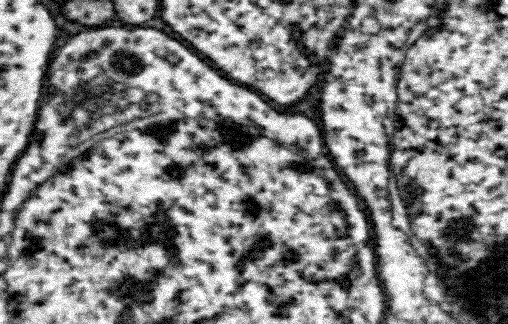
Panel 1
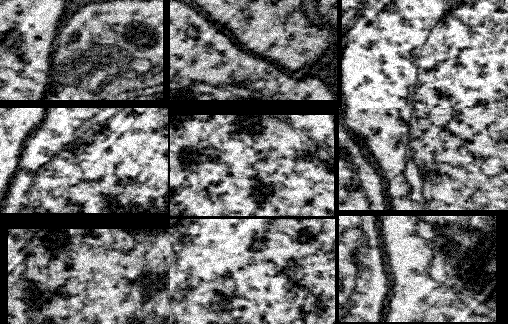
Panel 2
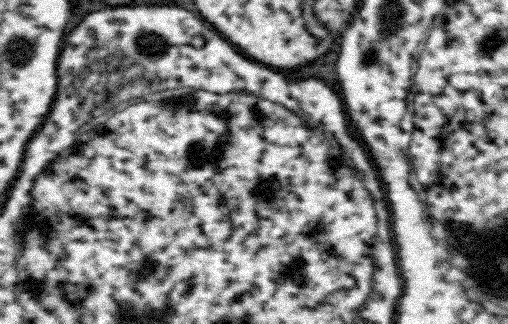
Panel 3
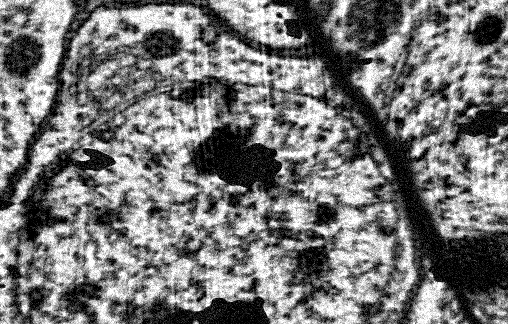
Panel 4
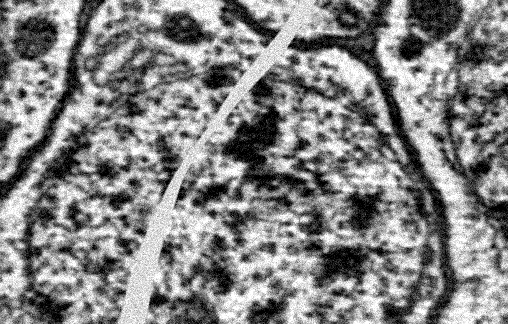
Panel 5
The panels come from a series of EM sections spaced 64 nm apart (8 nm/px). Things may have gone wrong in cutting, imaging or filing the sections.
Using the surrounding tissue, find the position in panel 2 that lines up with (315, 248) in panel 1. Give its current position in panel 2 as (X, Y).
(327, 231)

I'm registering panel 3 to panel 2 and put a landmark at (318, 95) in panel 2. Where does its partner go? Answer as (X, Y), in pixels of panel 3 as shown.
(320, 104)

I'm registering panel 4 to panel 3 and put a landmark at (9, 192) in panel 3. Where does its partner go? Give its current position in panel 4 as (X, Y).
(16, 187)

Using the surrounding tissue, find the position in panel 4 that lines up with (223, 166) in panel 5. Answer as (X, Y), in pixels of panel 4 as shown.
(200, 179)

